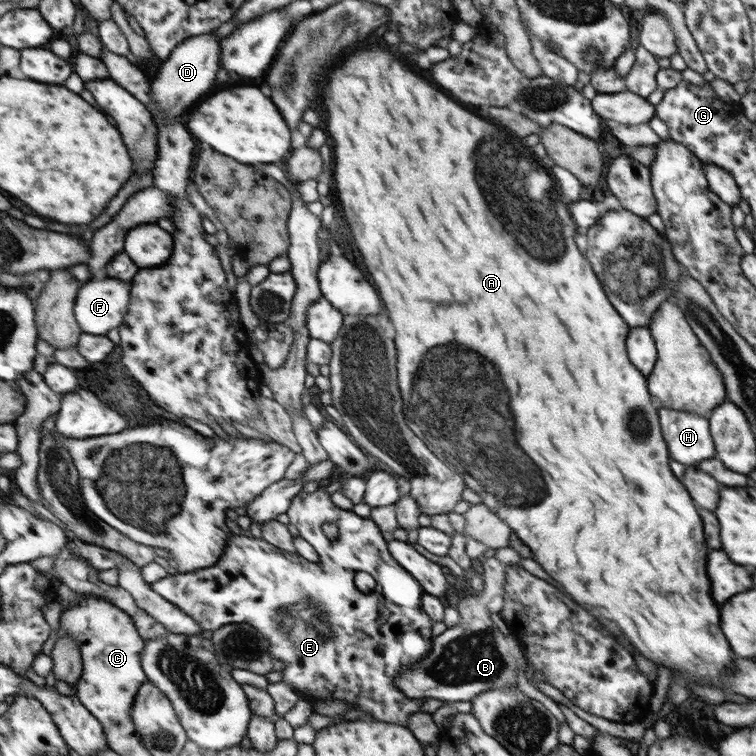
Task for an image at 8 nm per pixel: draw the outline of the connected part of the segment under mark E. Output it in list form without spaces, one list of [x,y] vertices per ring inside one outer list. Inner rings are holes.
[[[327,482],[320,483],[319,487],[312,494],[306,494],[302,490],[293,497],[291,503],[289,503],[288,512],[285,512],[287,518],[289,518],[289,524],[293,525],[295,529],[300,534],[300,538],[305,540],[309,545],[311,545],[319,560],[317,563],[309,562],[295,554],[289,554],[283,549],[277,548],[275,545],[268,544],[267,541],[261,538],[246,538],[245,536],[236,536],[231,534],[229,538],[228,548],[226,548],[225,555],[221,557],[217,565],[201,569],[199,571],[194,571],[193,573],[182,574],[178,572],[172,576],[161,579],[159,582],[154,582],[150,584],[152,589],[159,593],[164,599],[177,605],[183,612],[192,616],[197,622],[200,622],[201,629],[203,629],[203,634],[208,634],[211,630],[219,630],[227,624],[248,624],[254,630],[257,630],[263,638],[269,642],[268,651],[271,653],[273,658],[277,658],[284,663],[281,672],[281,682],[284,682],[287,686],[290,686],[295,690],[302,698],[306,700],[319,699],[319,700],[345,700],[348,702],[348,707],[357,707],[364,710],[369,714],[372,720],[378,720],[379,722],[385,722],[389,724],[397,724],[399,726],[406,727],[409,723],[410,714],[414,712],[419,712],[419,704],[421,704],[421,699],[409,699],[407,698],[394,683],[394,678],[400,674],[401,670],[406,670],[410,668],[412,664],[420,662],[426,654],[430,651],[431,644],[431,620],[427,618],[427,613],[422,609],[421,606],[421,595],[424,593],[424,589],[420,587],[411,574],[405,572],[404,568],[397,564],[396,560],[393,560],[391,552],[387,548],[387,538],[381,535],[381,532],[377,529],[377,526],[368,518],[359,518],[357,515],[353,514],[351,511],[340,510],[337,506],[331,503],[330,496],[326,493],[324,489],[327,486]],[[325,523],[331,523],[335,528],[337,528],[337,536],[333,540],[327,540],[327,538],[321,532],[321,525]],[[361,572],[365,572],[375,581],[375,588],[361,588],[361,584],[357,584],[357,576],[361,576]],[[379,604],[383,604],[391,616],[385,620],[385,624],[377,626],[377,608]]]

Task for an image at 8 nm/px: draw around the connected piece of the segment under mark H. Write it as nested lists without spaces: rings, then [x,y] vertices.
[[[659,405],[659,426],[673,460],[681,464],[697,464],[715,456],[707,416]]]

